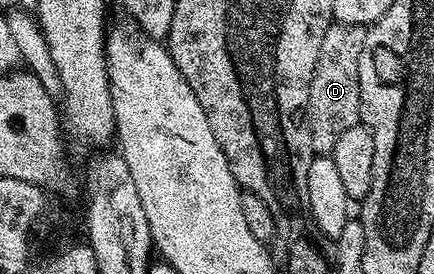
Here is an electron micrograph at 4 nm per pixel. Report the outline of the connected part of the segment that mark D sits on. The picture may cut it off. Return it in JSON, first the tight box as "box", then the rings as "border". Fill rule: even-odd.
{"box":[305,23,366,156],"border":[[[333,23],[327,29],[321,50],[318,51],[318,62],[311,76],[310,95],[305,109],[311,127],[312,152],[317,156],[331,156],[339,136],[361,122],[358,59],[365,46],[366,33],[365,26]]]}

